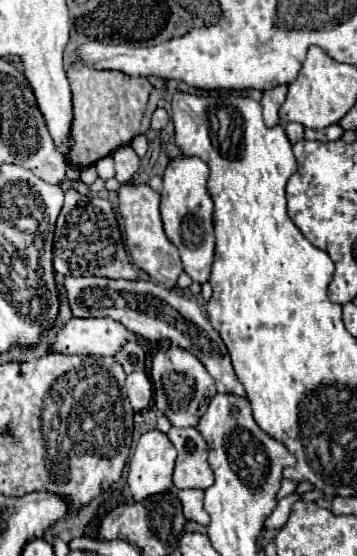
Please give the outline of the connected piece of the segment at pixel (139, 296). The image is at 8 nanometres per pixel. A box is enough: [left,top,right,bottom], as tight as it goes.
[64,276,246,398]

